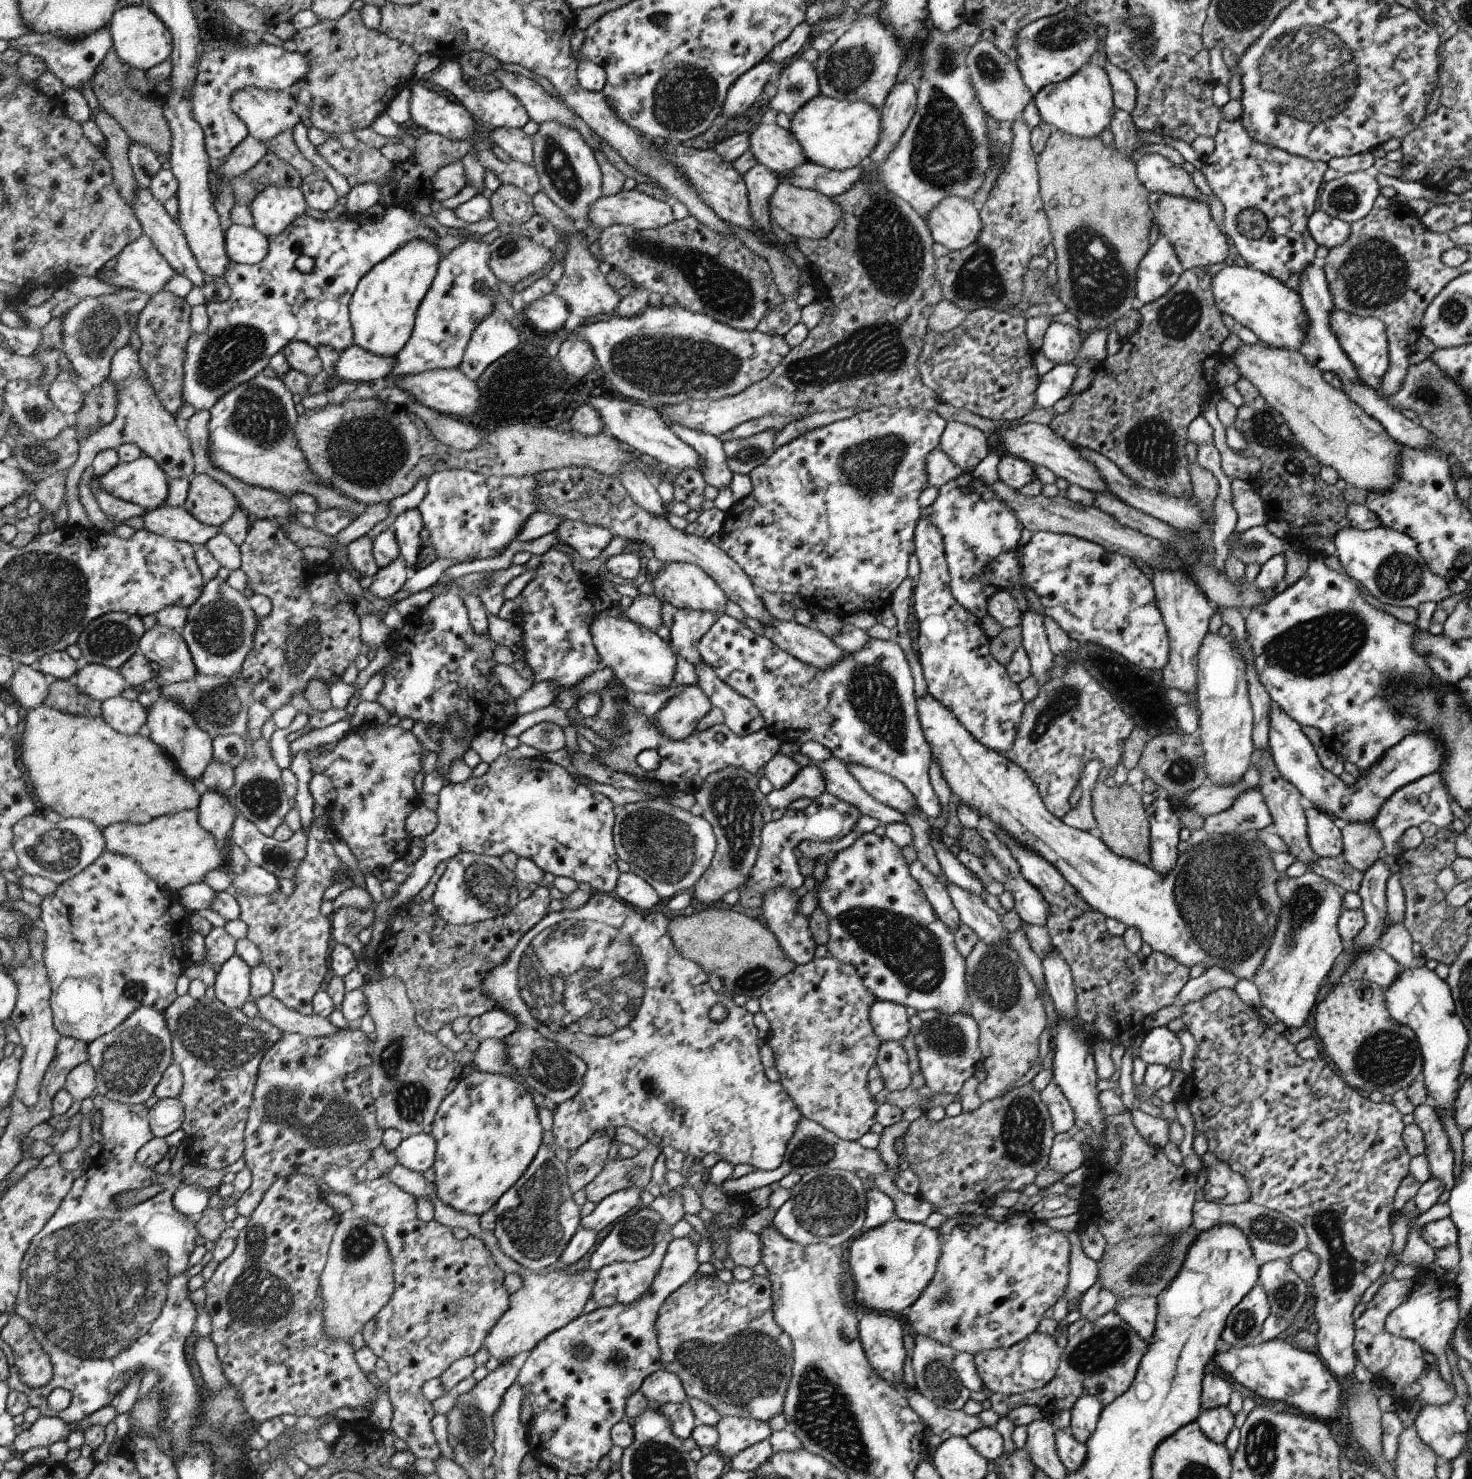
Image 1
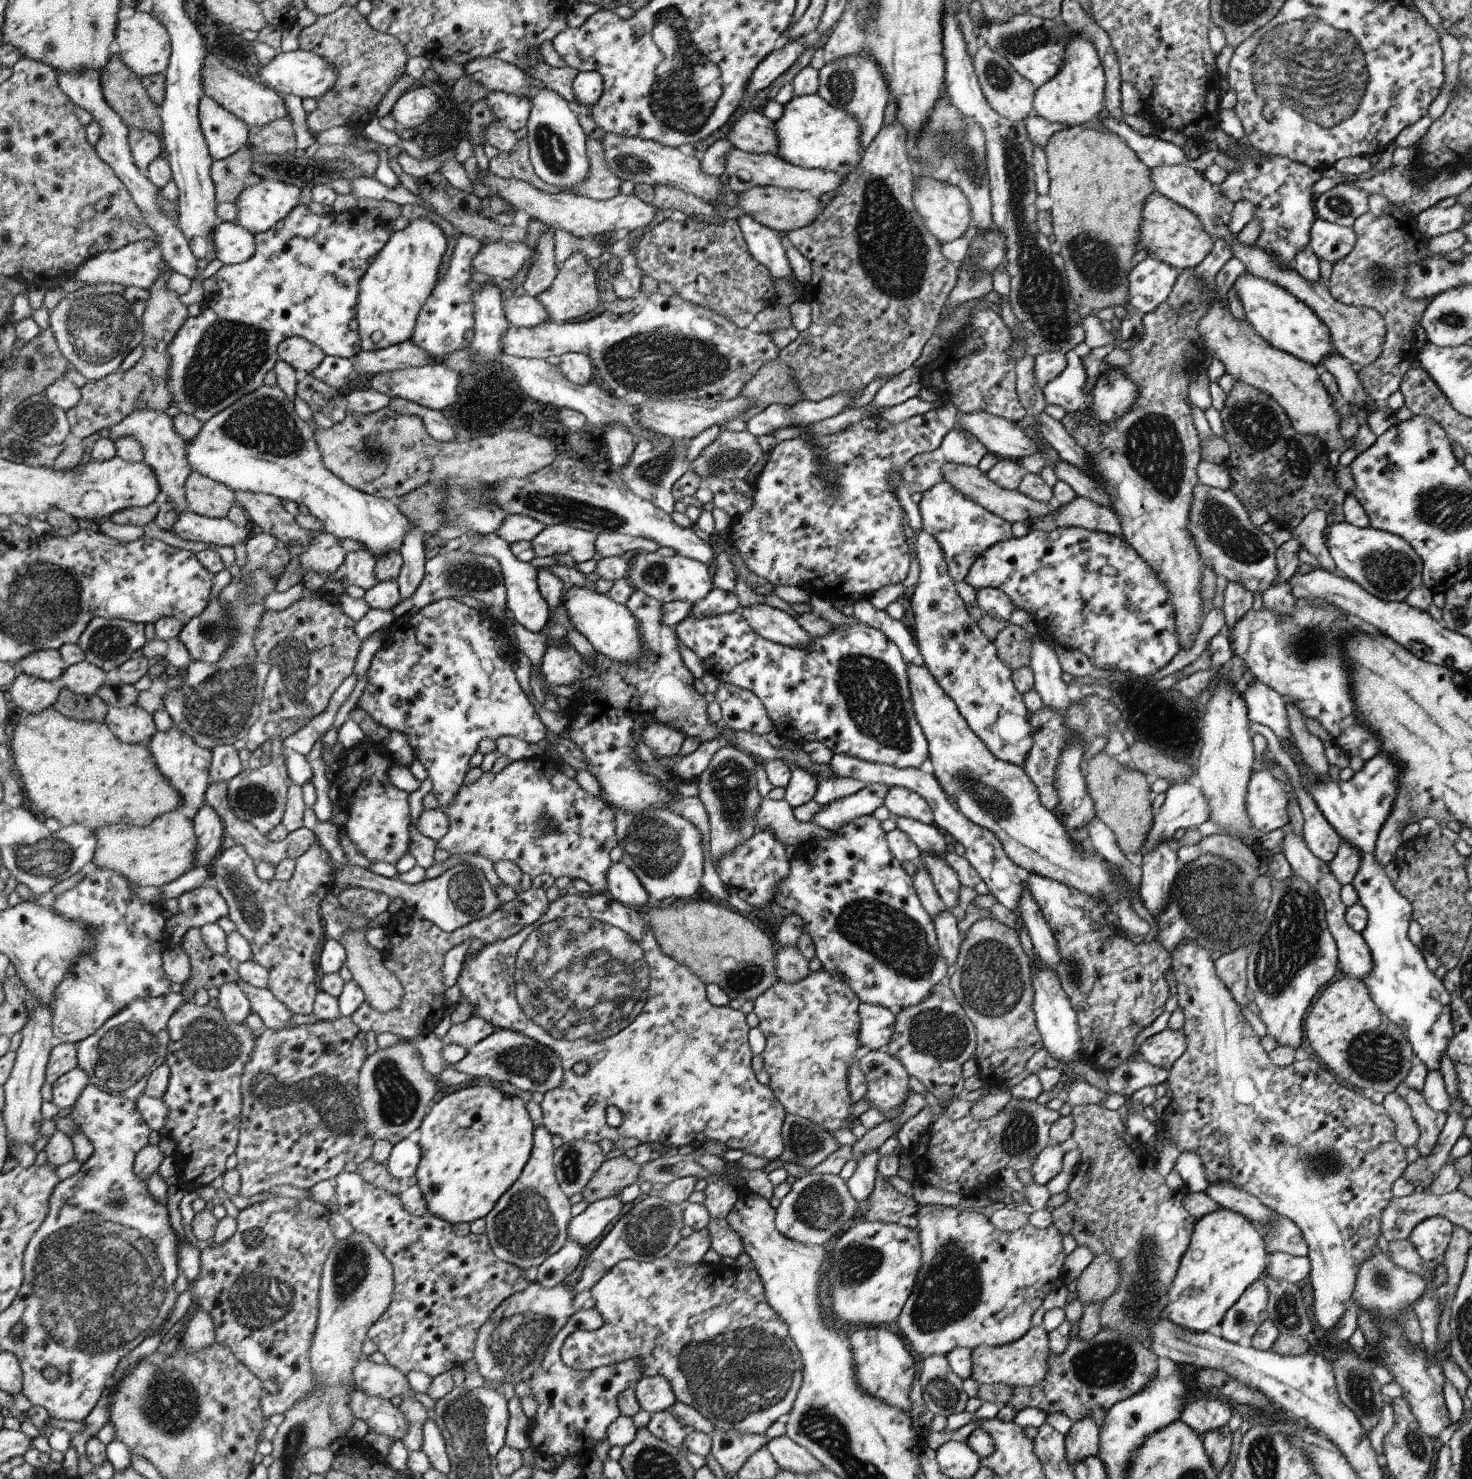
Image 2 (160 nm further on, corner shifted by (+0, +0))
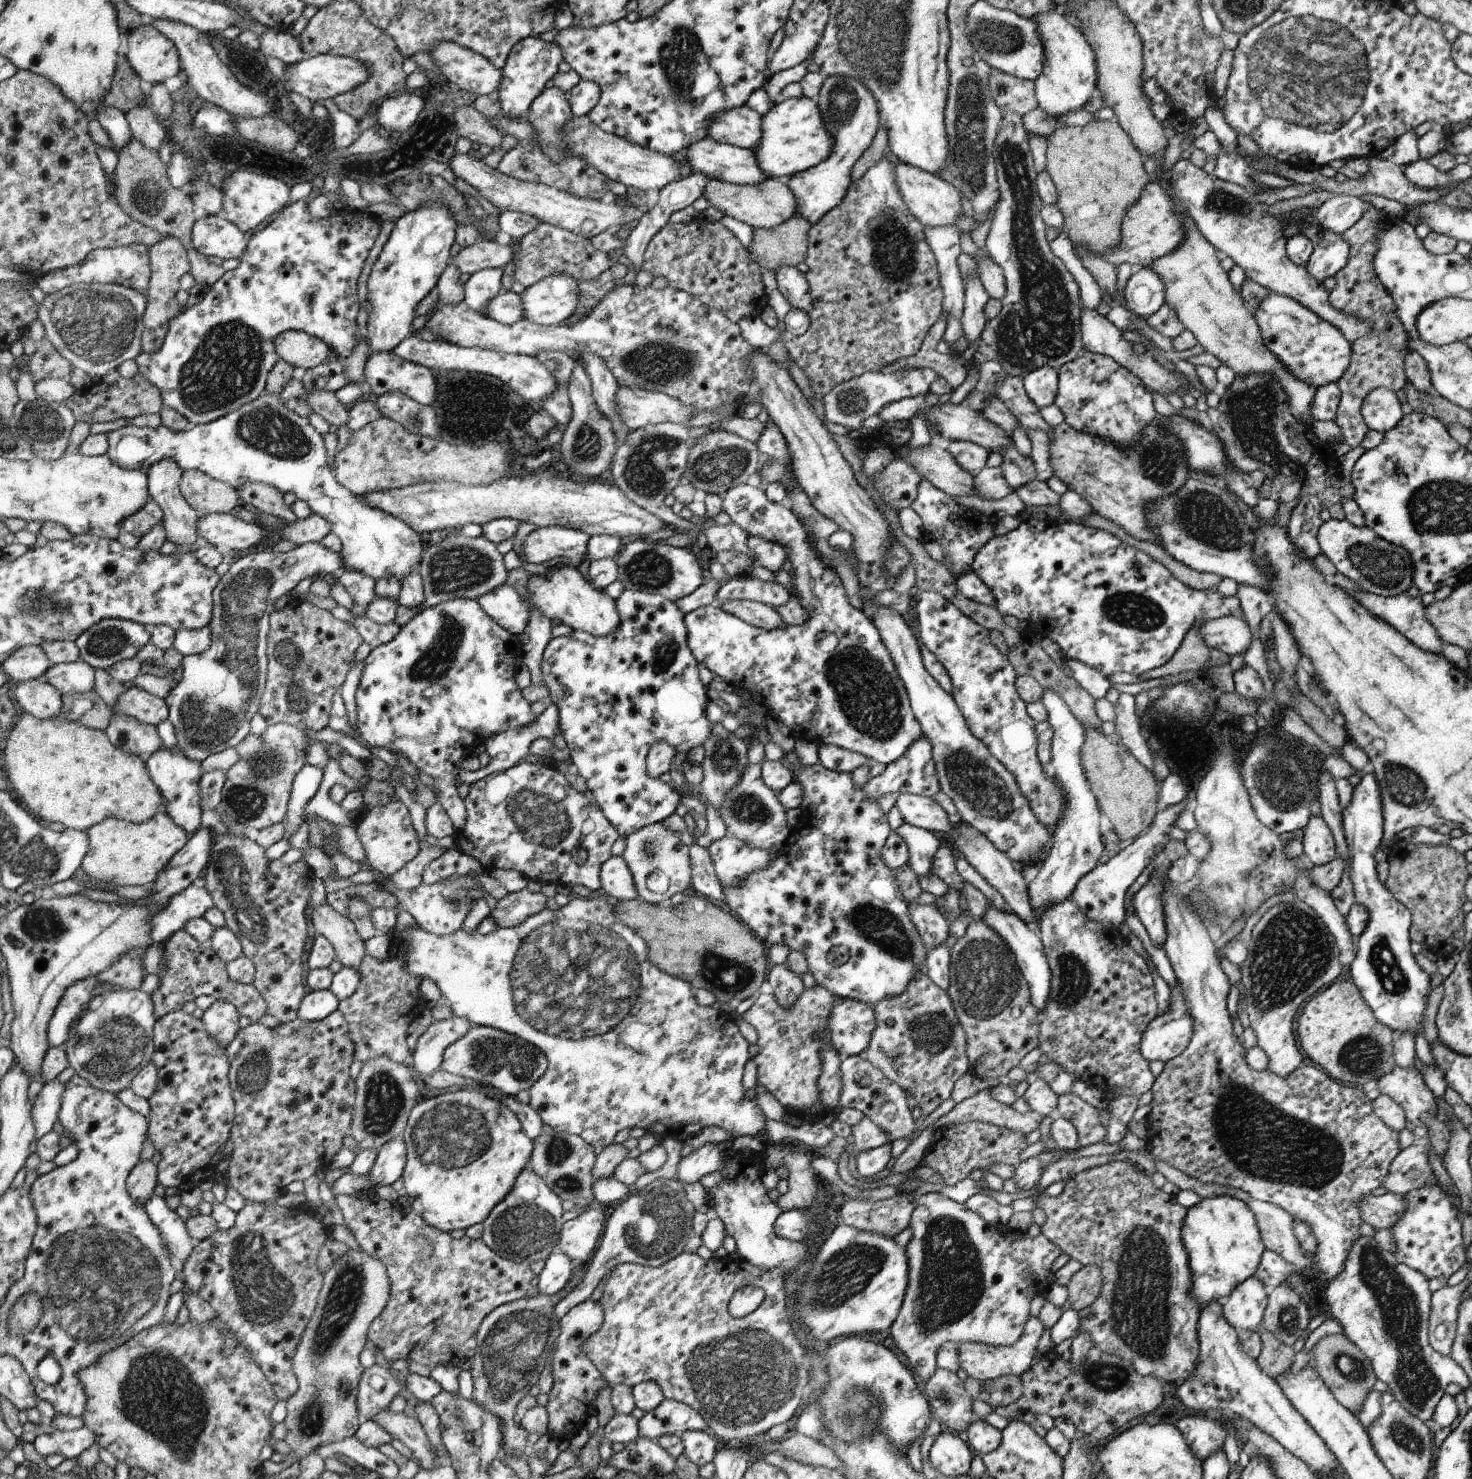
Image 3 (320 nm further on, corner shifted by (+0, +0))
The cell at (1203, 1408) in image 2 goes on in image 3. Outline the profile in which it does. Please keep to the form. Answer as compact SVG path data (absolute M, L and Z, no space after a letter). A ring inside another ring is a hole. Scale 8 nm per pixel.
M1202 1415L1182 1418L1176 1428L1184 1436L1189 1450L1199 1461L1204 1462L1211 1454L1223 1450L1227 1431L1217 1422Z

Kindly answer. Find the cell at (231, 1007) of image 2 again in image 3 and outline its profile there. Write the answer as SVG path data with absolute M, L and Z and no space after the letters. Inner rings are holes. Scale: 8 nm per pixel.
M217 999L204 1011L201 1020L209 1036L221 1047L227 1048L239 1031L239 1018L239 1012L233 1004Z

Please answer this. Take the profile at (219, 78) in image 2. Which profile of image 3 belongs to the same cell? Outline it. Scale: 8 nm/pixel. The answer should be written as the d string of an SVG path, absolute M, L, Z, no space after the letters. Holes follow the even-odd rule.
M154 19L149 23L154 25L164 36L168 37L175 43L179 51L179 59L181 60L182 75L188 85L194 89L204 101L208 104L216 105L224 109L234 118L242 117L261 117L270 114L272 103L266 100L266 96L253 92L252 89L245 87L232 76L230 68L220 62L220 58L216 56L208 34L200 32L196 27L168 19Z

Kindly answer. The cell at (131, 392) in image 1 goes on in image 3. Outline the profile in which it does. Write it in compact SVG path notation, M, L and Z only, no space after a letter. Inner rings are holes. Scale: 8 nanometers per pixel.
M164 459L148 468L147 475L150 477L150 498L158 503L163 512L163 527L168 541L175 544L175 553L184 555L194 554L196 540L199 537L200 514L188 504L182 493L182 476L184 470L172 459Z

